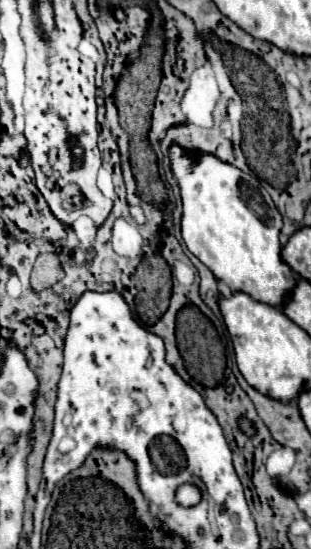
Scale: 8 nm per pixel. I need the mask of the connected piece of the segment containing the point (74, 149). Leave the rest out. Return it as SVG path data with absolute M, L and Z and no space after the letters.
M73 135L67 137L67 145L69 145L69 153L73 159L73 167L79 169L83 165L83 147L77 143L77 139Z

